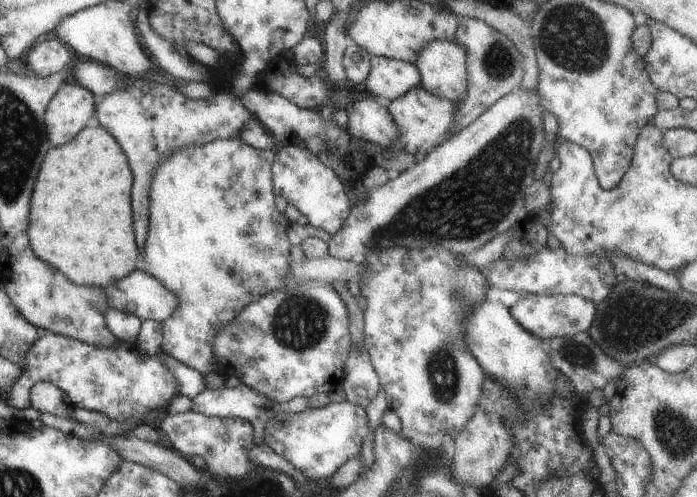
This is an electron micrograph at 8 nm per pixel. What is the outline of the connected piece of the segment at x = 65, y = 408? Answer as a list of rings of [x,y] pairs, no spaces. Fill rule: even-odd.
[[[47,381],[36,383],[30,389],[29,397],[31,406],[42,413],[50,413],[72,419],[70,409],[73,407],[67,401],[65,392],[61,391],[55,384]]]

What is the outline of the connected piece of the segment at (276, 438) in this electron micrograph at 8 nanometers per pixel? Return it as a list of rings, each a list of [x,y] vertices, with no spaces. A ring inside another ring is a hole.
[[[347,400],[329,403],[323,408],[307,408],[299,413],[288,413],[285,408],[272,417],[263,430],[263,442],[278,456],[284,458],[306,476],[308,481],[329,479],[347,460],[361,454],[362,442],[368,436],[368,414],[364,407],[352,404]]]

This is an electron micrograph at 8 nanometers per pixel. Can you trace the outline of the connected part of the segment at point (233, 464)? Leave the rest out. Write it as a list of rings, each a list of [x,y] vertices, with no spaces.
[[[188,410],[177,415],[166,414],[156,425],[165,435],[167,445],[182,456],[186,458],[194,455],[201,456],[205,460],[205,468],[210,475],[234,480],[259,468],[248,457],[248,450],[254,446],[253,426],[245,420],[208,416]]]

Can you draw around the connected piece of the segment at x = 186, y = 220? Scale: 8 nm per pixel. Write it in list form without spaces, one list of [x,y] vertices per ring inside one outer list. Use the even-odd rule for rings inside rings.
[[[234,136],[229,139],[216,139],[209,143],[194,143],[190,147],[174,151],[165,161],[157,165],[153,173],[151,191],[149,192],[149,229],[141,250],[142,260],[146,263],[145,273],[159,280],[178,299],[176,310],[161,322],[163,326],[161,350],[196,369],[203,376],[216,373],[218,370],[219,364],[213,358],[215,355],[213,347],[215,346],[214,339],[219,331],[231,323],[244,307],[250,303],[255,303],[261,296],[283,287],[289,278],[289,266],[292,260],[290,256],[291,242],[288,240],[287,230],[291,222],[276,209],[274,203],[276,194],[272,182],[271,166],[275,153],[275,148],[257,149]]]

